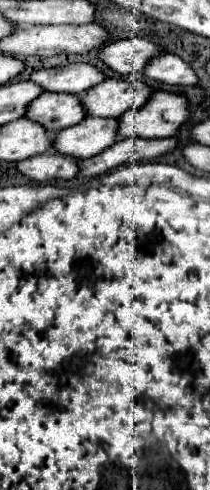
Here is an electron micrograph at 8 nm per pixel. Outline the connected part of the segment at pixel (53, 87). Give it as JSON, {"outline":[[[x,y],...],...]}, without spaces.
{"outline":[[[72,63],[72,65],[66,65],[66,67],[32,71],[28,81],[40,85],[44,91],[82,95],[92,85],[98,85],[100,81],[104,81],[104,75],[92,65]]]}

